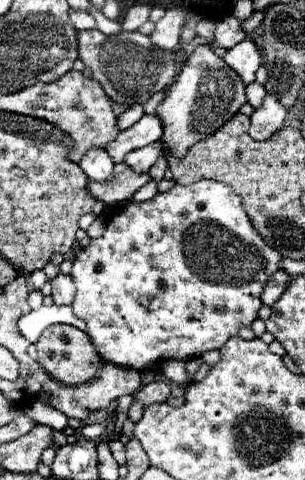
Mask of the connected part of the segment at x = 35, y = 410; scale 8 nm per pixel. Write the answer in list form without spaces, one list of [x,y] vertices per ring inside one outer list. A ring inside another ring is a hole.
[[[40,401],[30,403],[30,405],[24,409],[24,413],[26,413],[34,423],[50,425],[50,427],[56,429],[56,431],[62,431],[62,429],[66,427],[66,417],[64,417],[58,409],[50,407],[50,405],[44,405],[44,403],[40,403]]]

